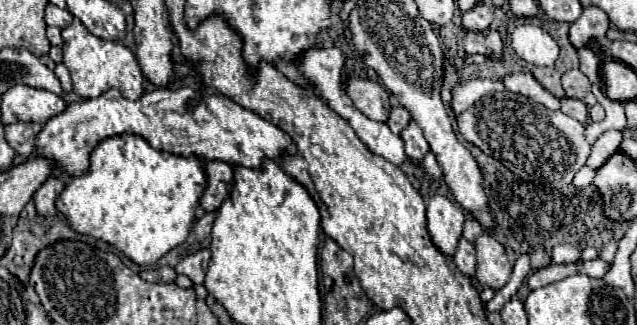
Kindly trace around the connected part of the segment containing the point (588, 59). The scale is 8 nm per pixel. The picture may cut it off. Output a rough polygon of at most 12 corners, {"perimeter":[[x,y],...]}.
{"perimeter":[[579,49],[581,71],[591,83],[601,85],[599,57],[589,49]]}

